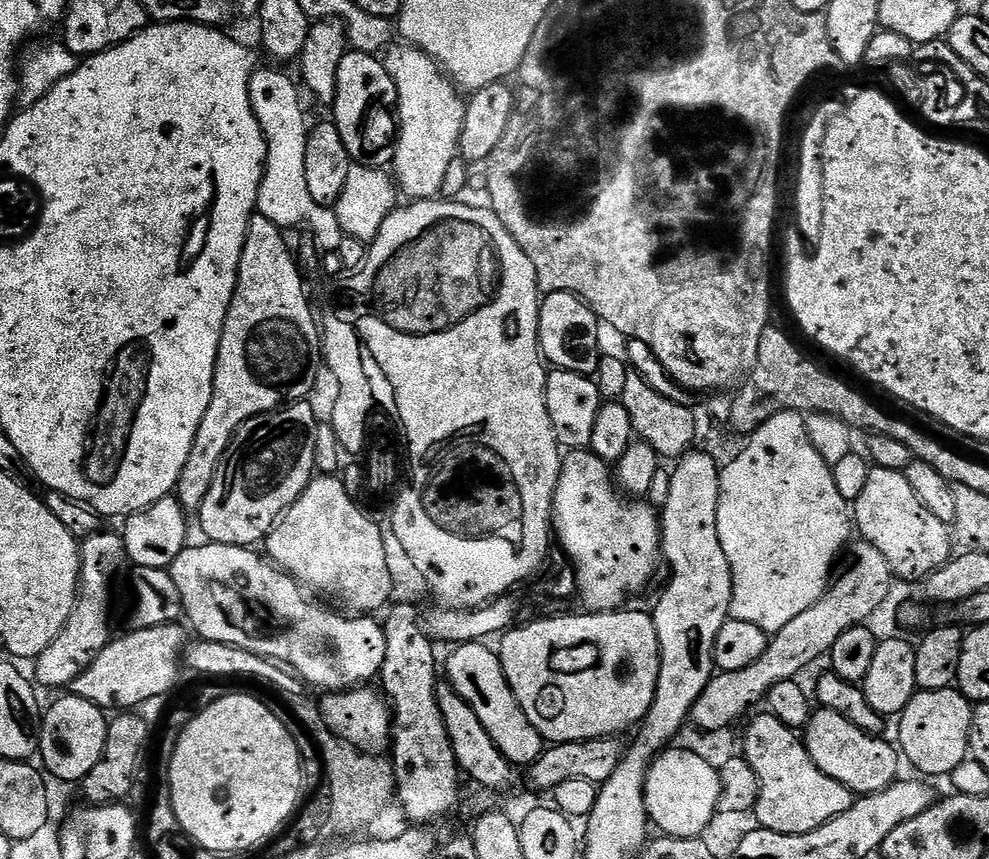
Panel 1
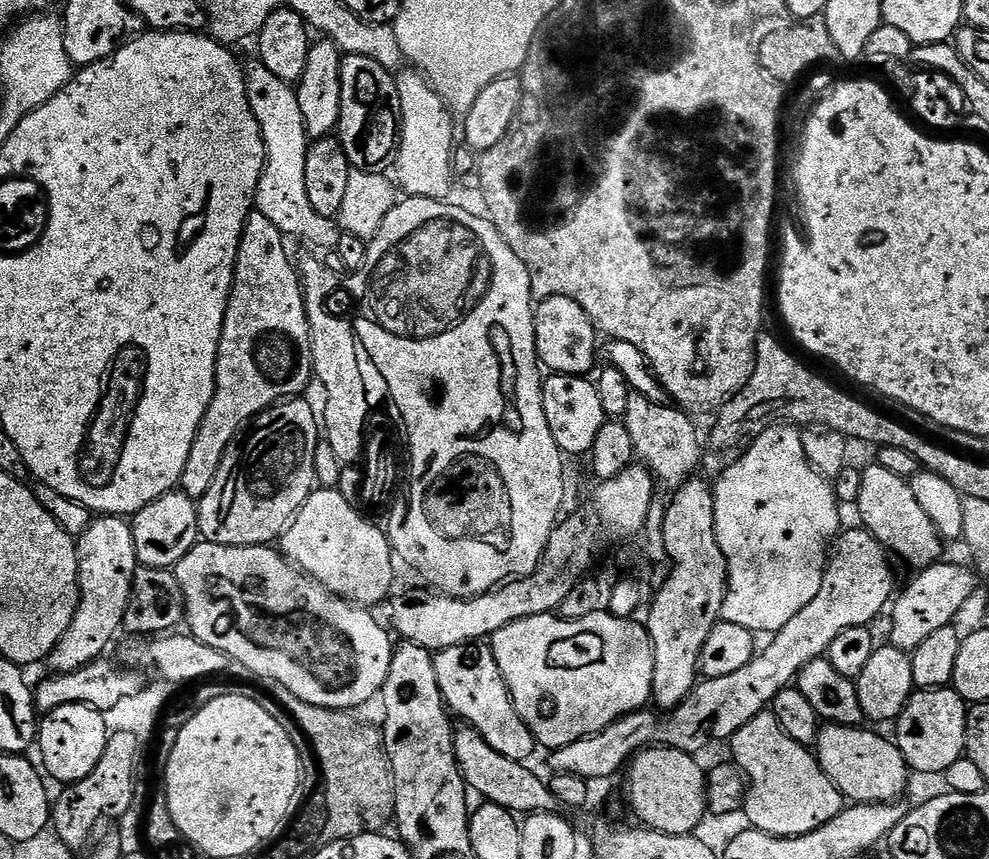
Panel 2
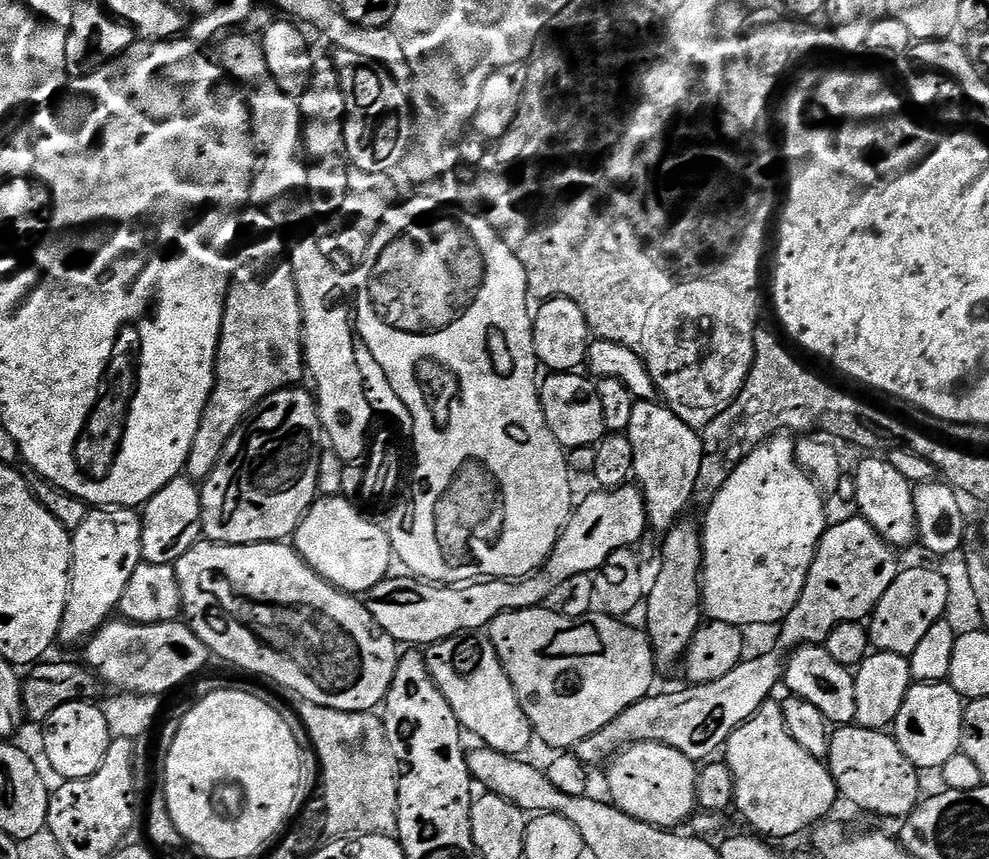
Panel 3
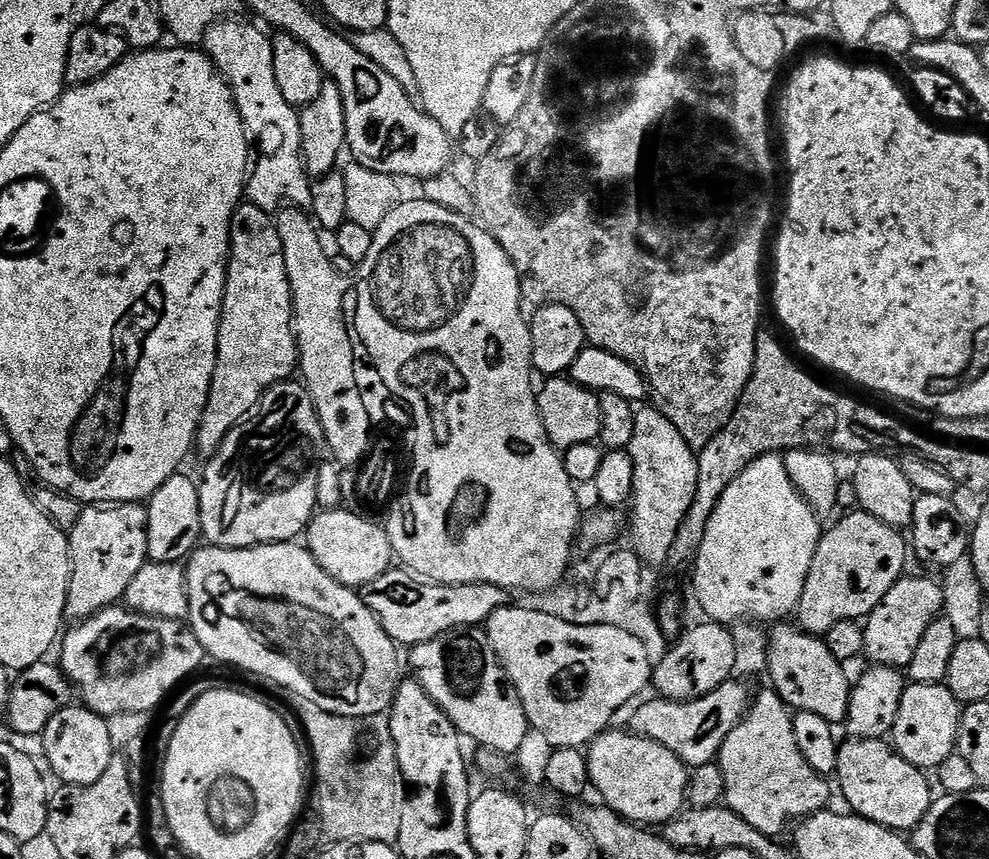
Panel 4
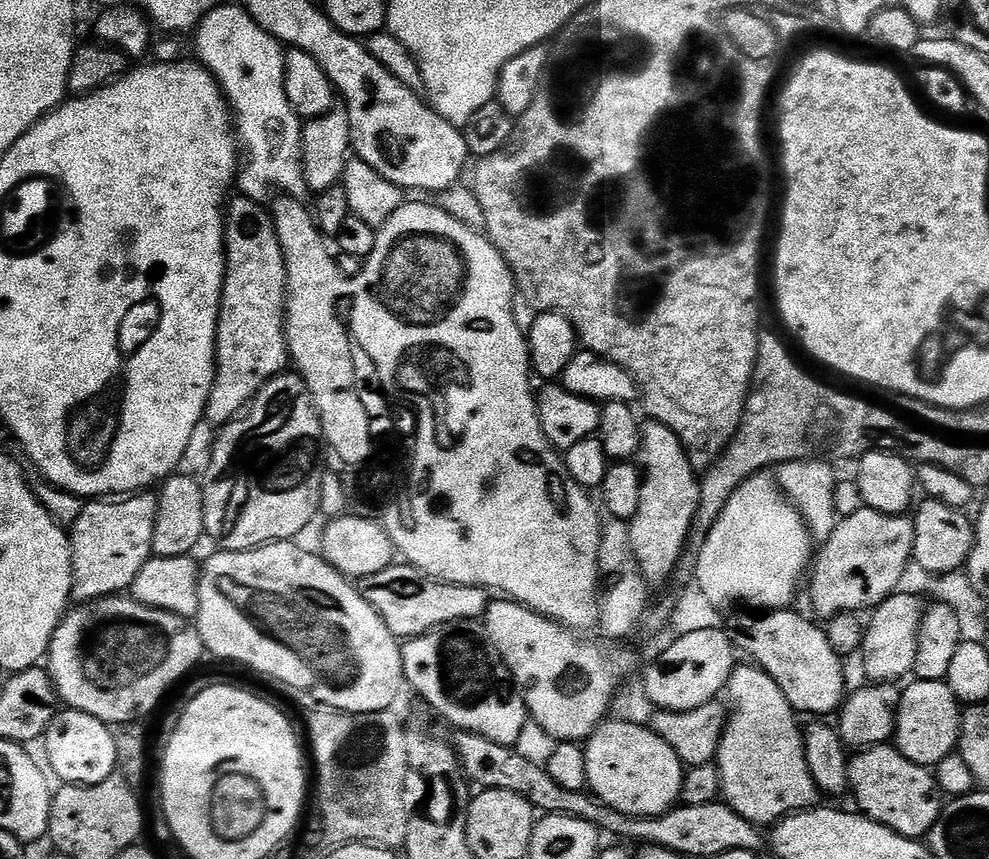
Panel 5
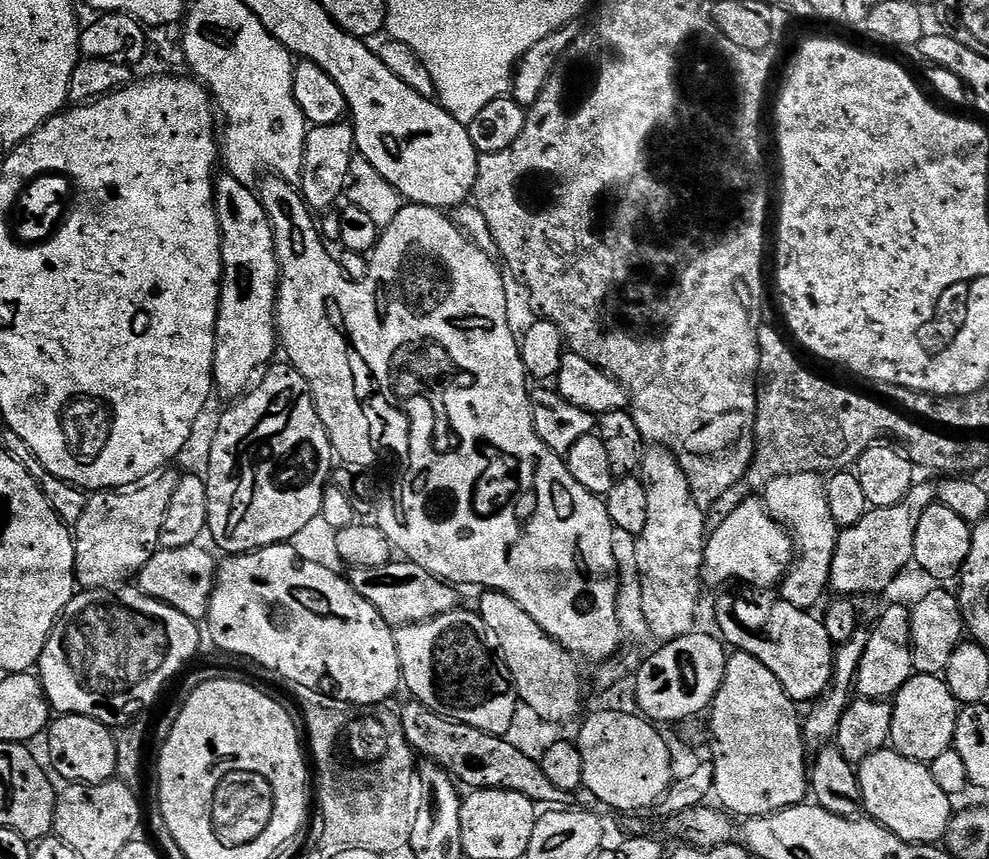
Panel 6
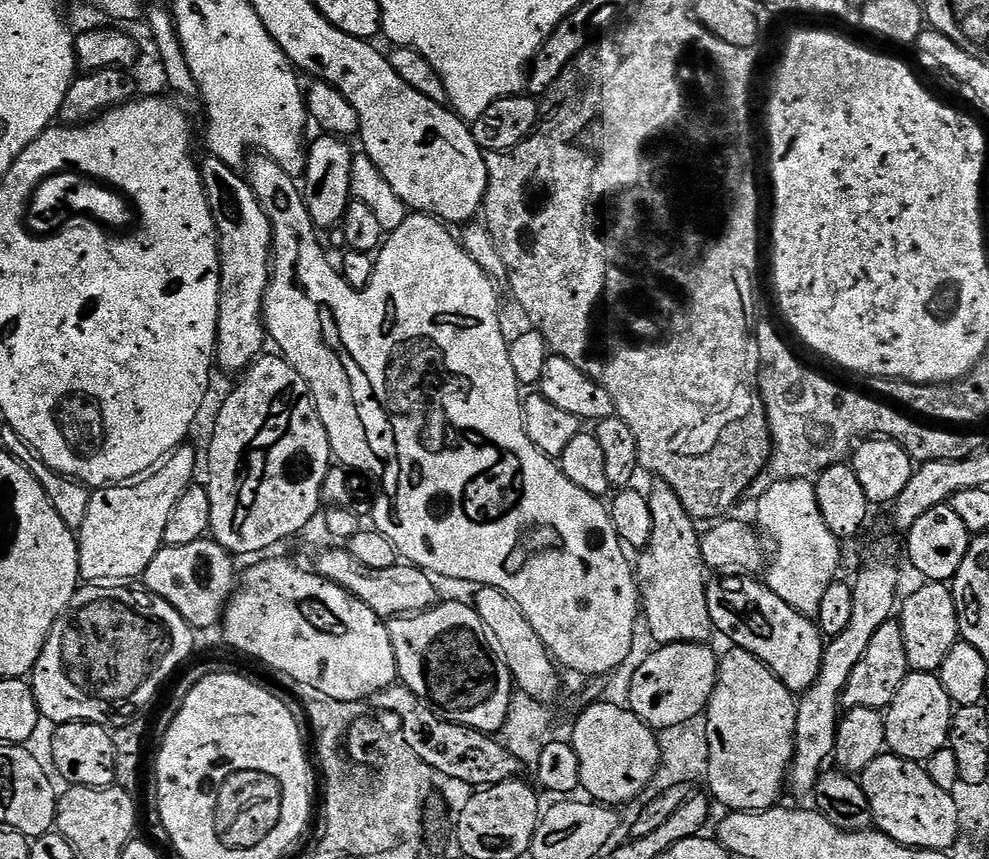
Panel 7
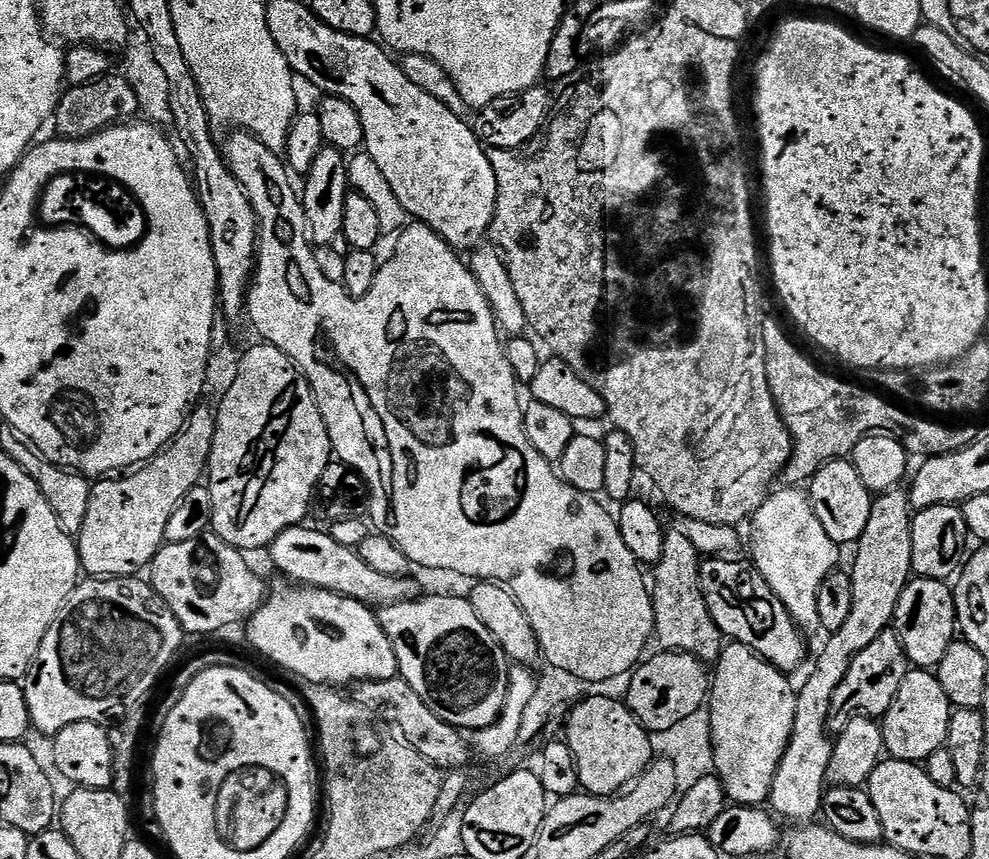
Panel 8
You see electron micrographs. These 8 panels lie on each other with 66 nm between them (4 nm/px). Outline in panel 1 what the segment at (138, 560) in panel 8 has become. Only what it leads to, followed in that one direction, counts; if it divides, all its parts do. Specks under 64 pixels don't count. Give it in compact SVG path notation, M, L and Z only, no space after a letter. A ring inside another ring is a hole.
M101 530L87 537L87 539L80 544L80 591L76 605L70 614L70 618L66 622L66 626L62 626L58 638L54 638L54 642L50 642L50 646L46 646L46 650L42 650L42 654L36 657L34 661L34 667L36 667L34 680L41 689L43 689L42 687L67 689L78 678L78 674L85 672L90 666L90 662L94 662L94 658L98 658L98 654L102 654L102 650L106 647L109 640L113 639L112 575L114 575L123 564L126 564L123 535L116 533L115 536L112 532Z

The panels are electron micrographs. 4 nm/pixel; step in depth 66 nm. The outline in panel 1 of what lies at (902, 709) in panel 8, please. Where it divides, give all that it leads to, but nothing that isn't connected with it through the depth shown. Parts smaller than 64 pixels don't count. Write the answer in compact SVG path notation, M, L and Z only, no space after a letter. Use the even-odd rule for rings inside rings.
M955 687L929 692L916 691L898 717L898 748L903 759L907 763L909 760L918 771L925 772L920 773L925 777L947 777L963 760L969 759L968 735L972 729L972 709L973 705L968 697Z

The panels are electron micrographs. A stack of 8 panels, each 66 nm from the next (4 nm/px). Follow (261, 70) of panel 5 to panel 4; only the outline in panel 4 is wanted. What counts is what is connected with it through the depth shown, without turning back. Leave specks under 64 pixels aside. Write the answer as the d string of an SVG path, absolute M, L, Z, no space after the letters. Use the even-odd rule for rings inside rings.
M225 18L217 23L209 26L208 33L204 35L204 42L202 45L203 51L207 52L213 64L216 65L216 69L219 70L224 76L224 81L232 88L232 96L236 99L236 105L240 111L240 117L244 120L244 126L248 129L248 135L256 144L260 147L260 161L255 161L254 167L251 169L248 182L246 185L246 196L251 203L258 204L263 212L269 214L275 213L278 210L286 208L298 208L301 210L311 209L311 188L310 177L307 172L304 171L304 158L300 155L300 114L297 109L290 106L290 102L286 102L286 98L282 98L282 90L278 90L278 78L274 78L274 50L272 49L272 41L269 33L264 33L263 27L255 28L252 24L243 24L242 21L236 20L240 18Z

